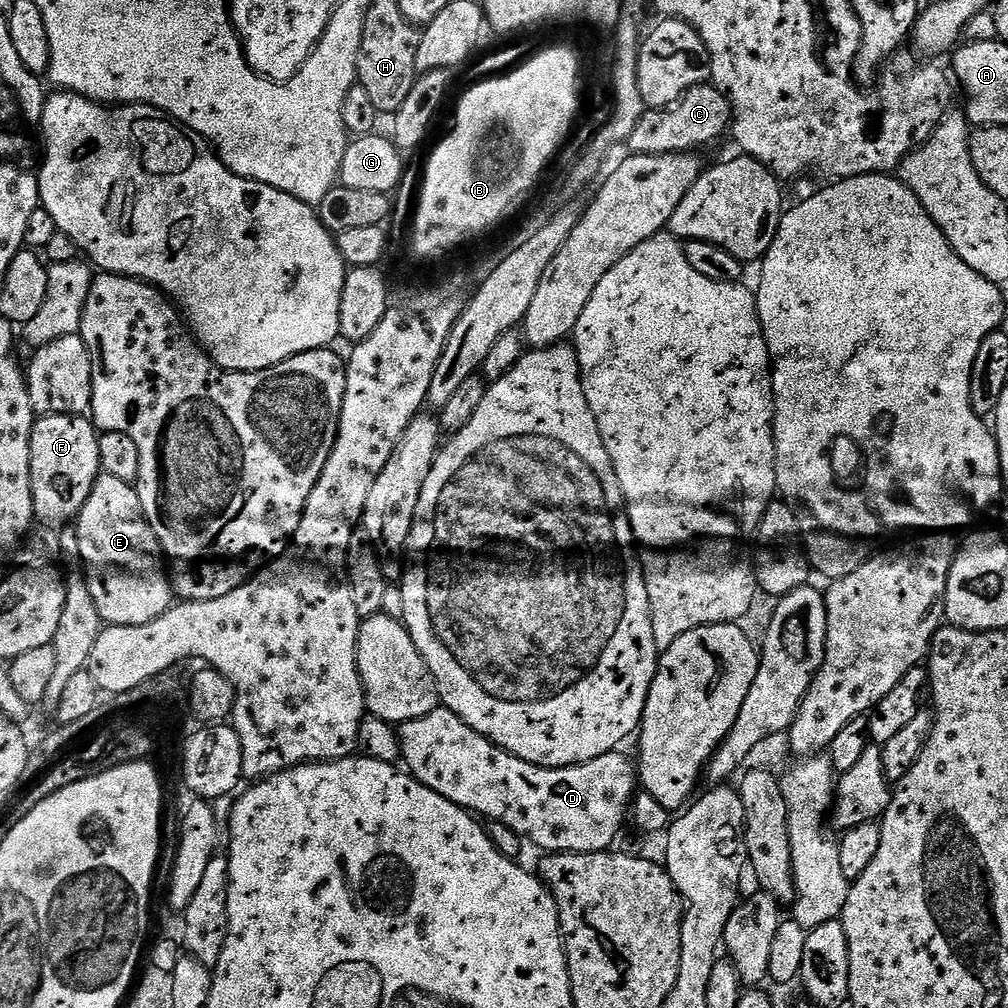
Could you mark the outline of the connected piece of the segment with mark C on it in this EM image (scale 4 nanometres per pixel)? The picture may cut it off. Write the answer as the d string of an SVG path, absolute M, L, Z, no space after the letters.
M699 84L686 90L686 94L682 94L682 98L678 98L678 102L670 106L645 110L642 118L638 118L638 126L634 126L630 138L626 141L627 151L637 156L695 153L700 150L696 148L704 148L707 144L714 143L723 132L725 135L729 131L732 114L730 102L717 90L715 84Z

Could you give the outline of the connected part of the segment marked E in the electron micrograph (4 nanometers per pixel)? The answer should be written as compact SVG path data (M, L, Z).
M111 474L100 475L94 482L94 490L90 490L90 498L86 498L86 506L82 506L76 517L74 527L90 595L105 625L142 626L154 622L154 618L172 607L172 581L165 561L158 555L160 544L144 516L133 485Z

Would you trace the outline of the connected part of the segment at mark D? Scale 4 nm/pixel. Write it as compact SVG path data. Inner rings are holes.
M443 706L436 707L422 718L414 718L399 725L398 735L403 767L418 782L434 790L434 794L442 794L442 798L454 802L459 808L467 808L485 821L493 820L525 836L530 843L545 848L543 851L548 854L609 851L615 845L612 843L624 820L626 824L626 813L638 792L637 765L633 761L631 764L623 756L623 751L608 752L585 764L573 764L570 768L543 768L511 756L497 744L491 744L482 734L466 726L458 714Z

